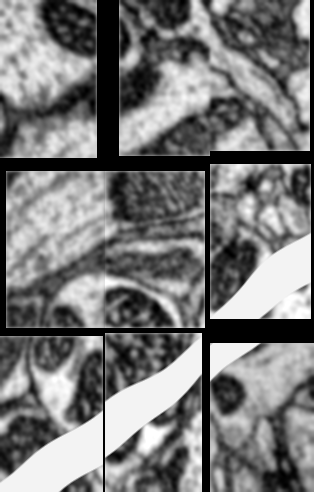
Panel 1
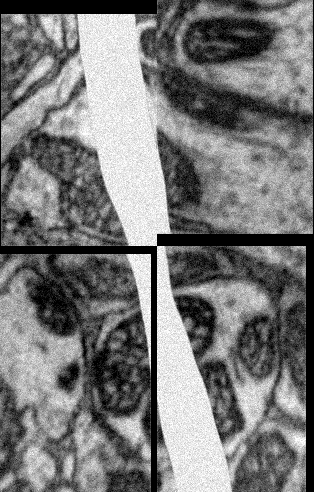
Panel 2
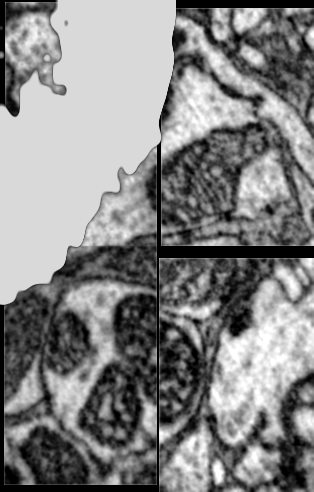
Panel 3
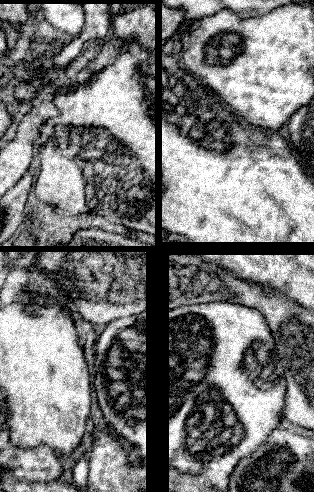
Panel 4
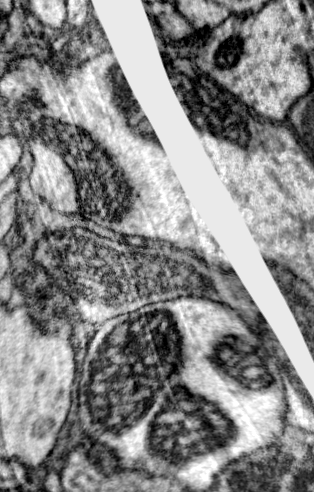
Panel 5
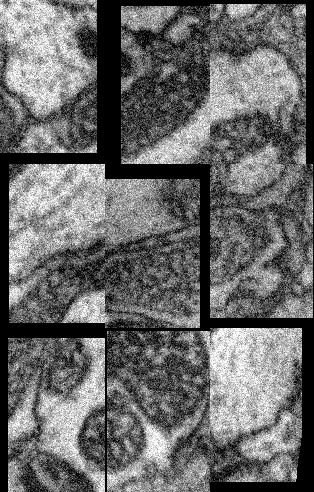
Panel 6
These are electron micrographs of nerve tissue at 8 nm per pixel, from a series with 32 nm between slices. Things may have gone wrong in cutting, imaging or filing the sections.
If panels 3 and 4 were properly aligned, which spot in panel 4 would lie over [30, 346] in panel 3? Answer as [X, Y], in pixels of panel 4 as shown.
[295, 367]

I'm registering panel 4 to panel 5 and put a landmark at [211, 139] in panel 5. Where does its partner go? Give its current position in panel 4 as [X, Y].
[189, 150]

